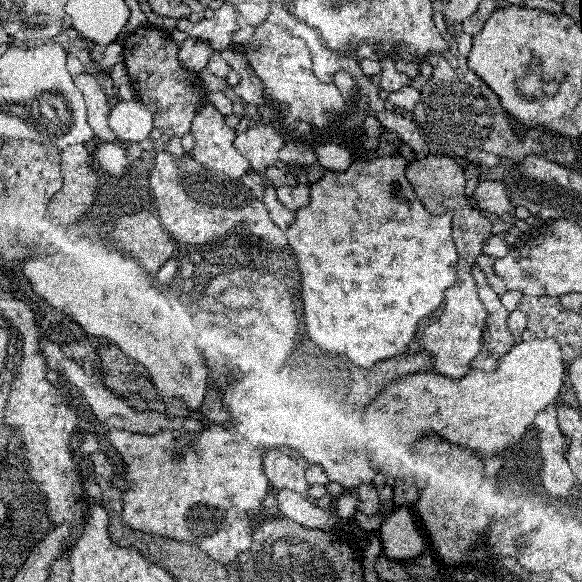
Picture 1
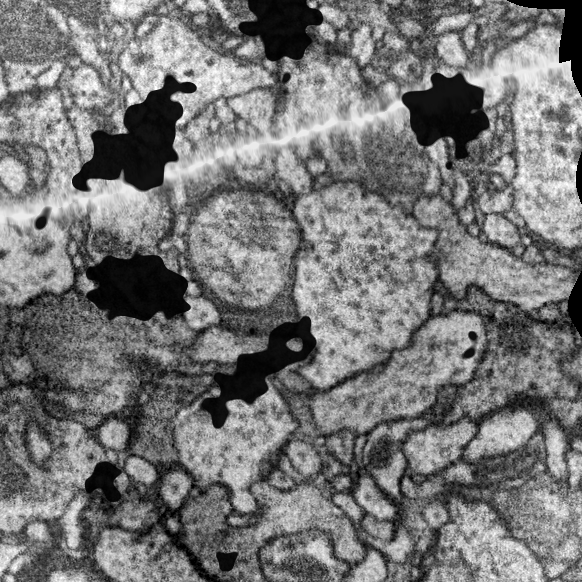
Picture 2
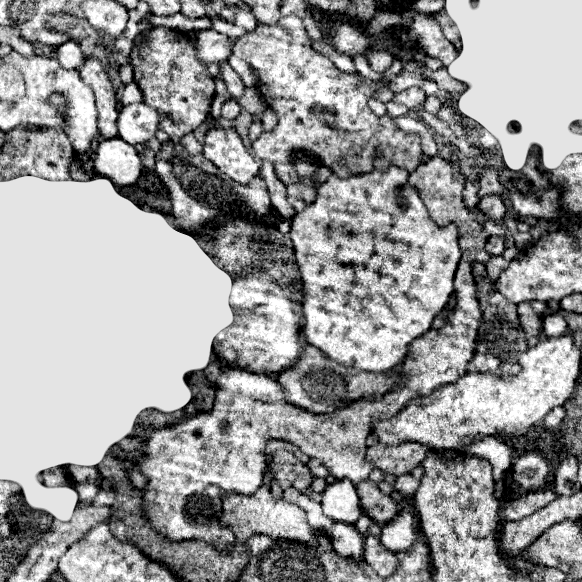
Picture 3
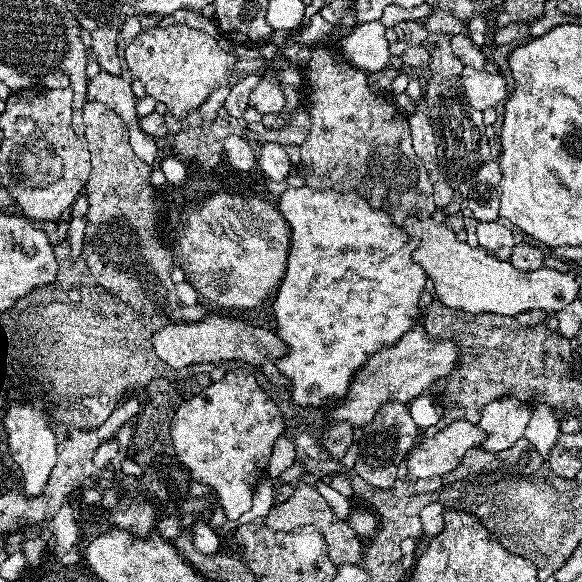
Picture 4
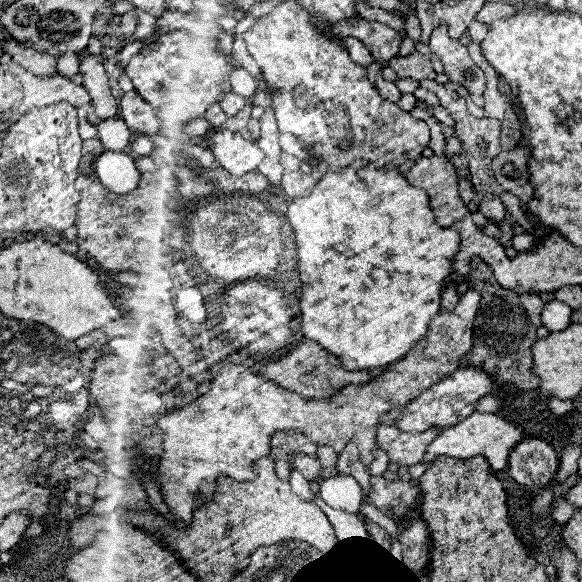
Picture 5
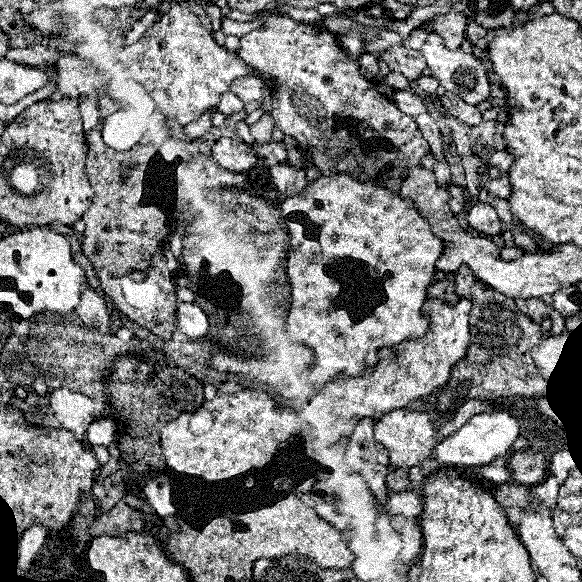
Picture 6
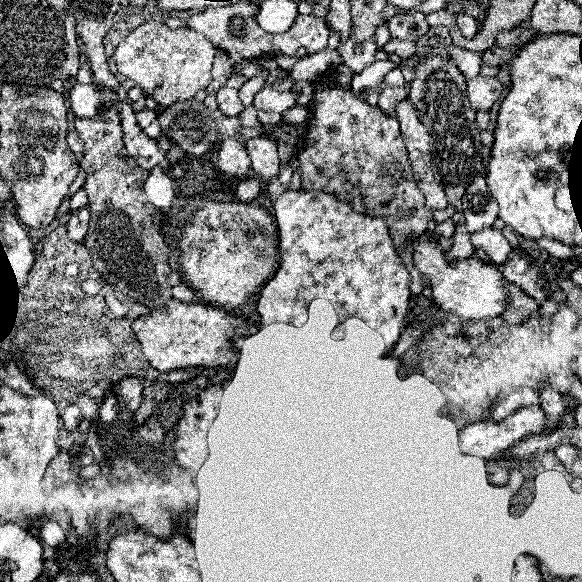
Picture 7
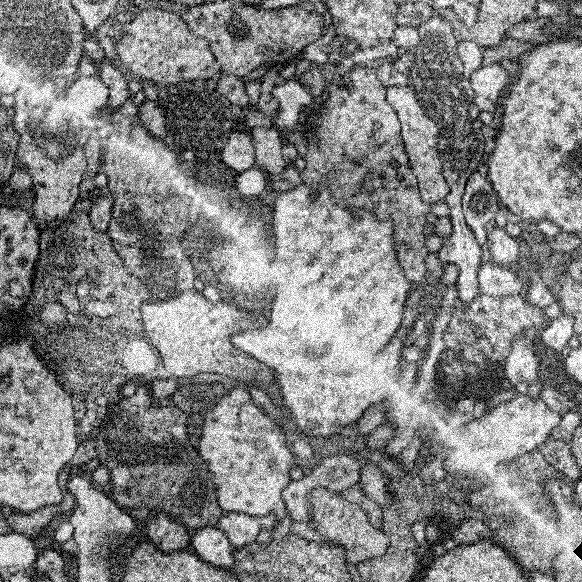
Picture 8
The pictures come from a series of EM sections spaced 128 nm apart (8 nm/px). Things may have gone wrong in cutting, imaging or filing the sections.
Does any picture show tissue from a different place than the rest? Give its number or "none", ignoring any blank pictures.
none

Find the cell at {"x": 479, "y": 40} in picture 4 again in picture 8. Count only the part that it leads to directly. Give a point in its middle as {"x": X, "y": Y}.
{"x": 467, "y": 13}

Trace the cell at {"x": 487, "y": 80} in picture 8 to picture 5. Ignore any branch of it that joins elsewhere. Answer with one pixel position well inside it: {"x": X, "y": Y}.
{"x": 461, "y": 69}

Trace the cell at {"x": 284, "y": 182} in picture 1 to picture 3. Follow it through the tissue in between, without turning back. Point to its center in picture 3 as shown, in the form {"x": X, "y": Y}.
{"x": 287, "y": 174}

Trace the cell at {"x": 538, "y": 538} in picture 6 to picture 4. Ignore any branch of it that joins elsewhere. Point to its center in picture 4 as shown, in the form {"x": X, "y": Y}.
{"x": 544, "y": 431}

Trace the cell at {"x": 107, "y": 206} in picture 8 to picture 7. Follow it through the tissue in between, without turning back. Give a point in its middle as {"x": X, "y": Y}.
{"x": 77, "y": 228}

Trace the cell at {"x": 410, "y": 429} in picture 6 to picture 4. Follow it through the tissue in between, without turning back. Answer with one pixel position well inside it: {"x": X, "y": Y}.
{"x": 442, "y": 455}

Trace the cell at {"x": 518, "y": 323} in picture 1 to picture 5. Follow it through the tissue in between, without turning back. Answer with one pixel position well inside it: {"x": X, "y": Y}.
{"x": 533, "y": 304}

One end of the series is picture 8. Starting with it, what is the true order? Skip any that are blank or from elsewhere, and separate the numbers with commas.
8, 7, 4, 2, 6, 5, 3, 1

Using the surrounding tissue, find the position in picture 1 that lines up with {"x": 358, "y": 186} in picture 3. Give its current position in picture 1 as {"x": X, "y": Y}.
{"x": 352, "y": 183}

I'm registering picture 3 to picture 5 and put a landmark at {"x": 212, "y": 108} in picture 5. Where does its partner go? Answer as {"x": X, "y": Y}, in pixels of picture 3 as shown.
{"x": 211, "y": 117}

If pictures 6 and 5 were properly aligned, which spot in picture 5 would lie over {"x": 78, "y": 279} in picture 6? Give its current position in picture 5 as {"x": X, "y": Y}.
{"x": 72, "y": 281}

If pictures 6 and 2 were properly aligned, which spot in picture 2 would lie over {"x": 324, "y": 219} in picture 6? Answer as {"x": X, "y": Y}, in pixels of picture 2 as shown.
{"x": 338, "y": 224}

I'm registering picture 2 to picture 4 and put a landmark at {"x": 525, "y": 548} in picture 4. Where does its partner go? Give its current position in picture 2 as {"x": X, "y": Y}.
{"x": 535, "y": 546}

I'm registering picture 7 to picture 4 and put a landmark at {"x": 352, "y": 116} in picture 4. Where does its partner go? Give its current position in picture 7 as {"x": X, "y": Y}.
{"x": 344, "y": 118}

